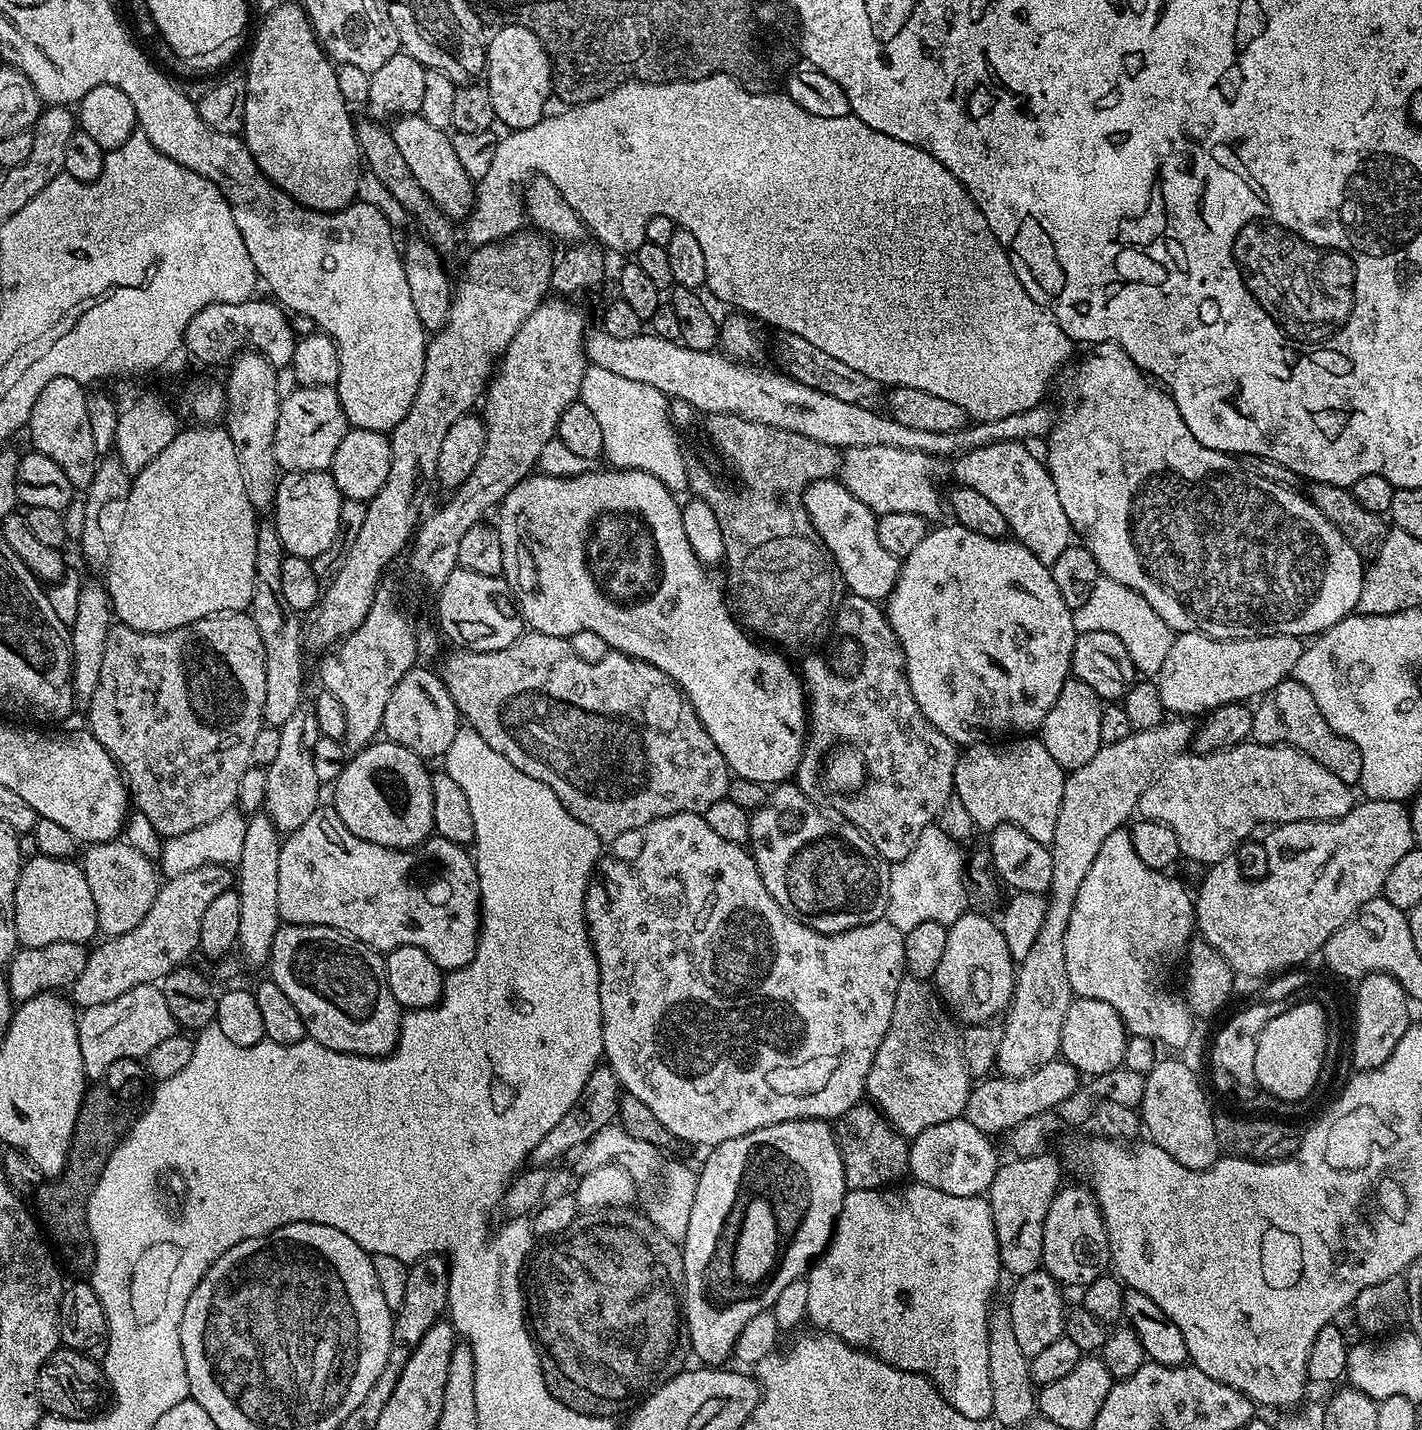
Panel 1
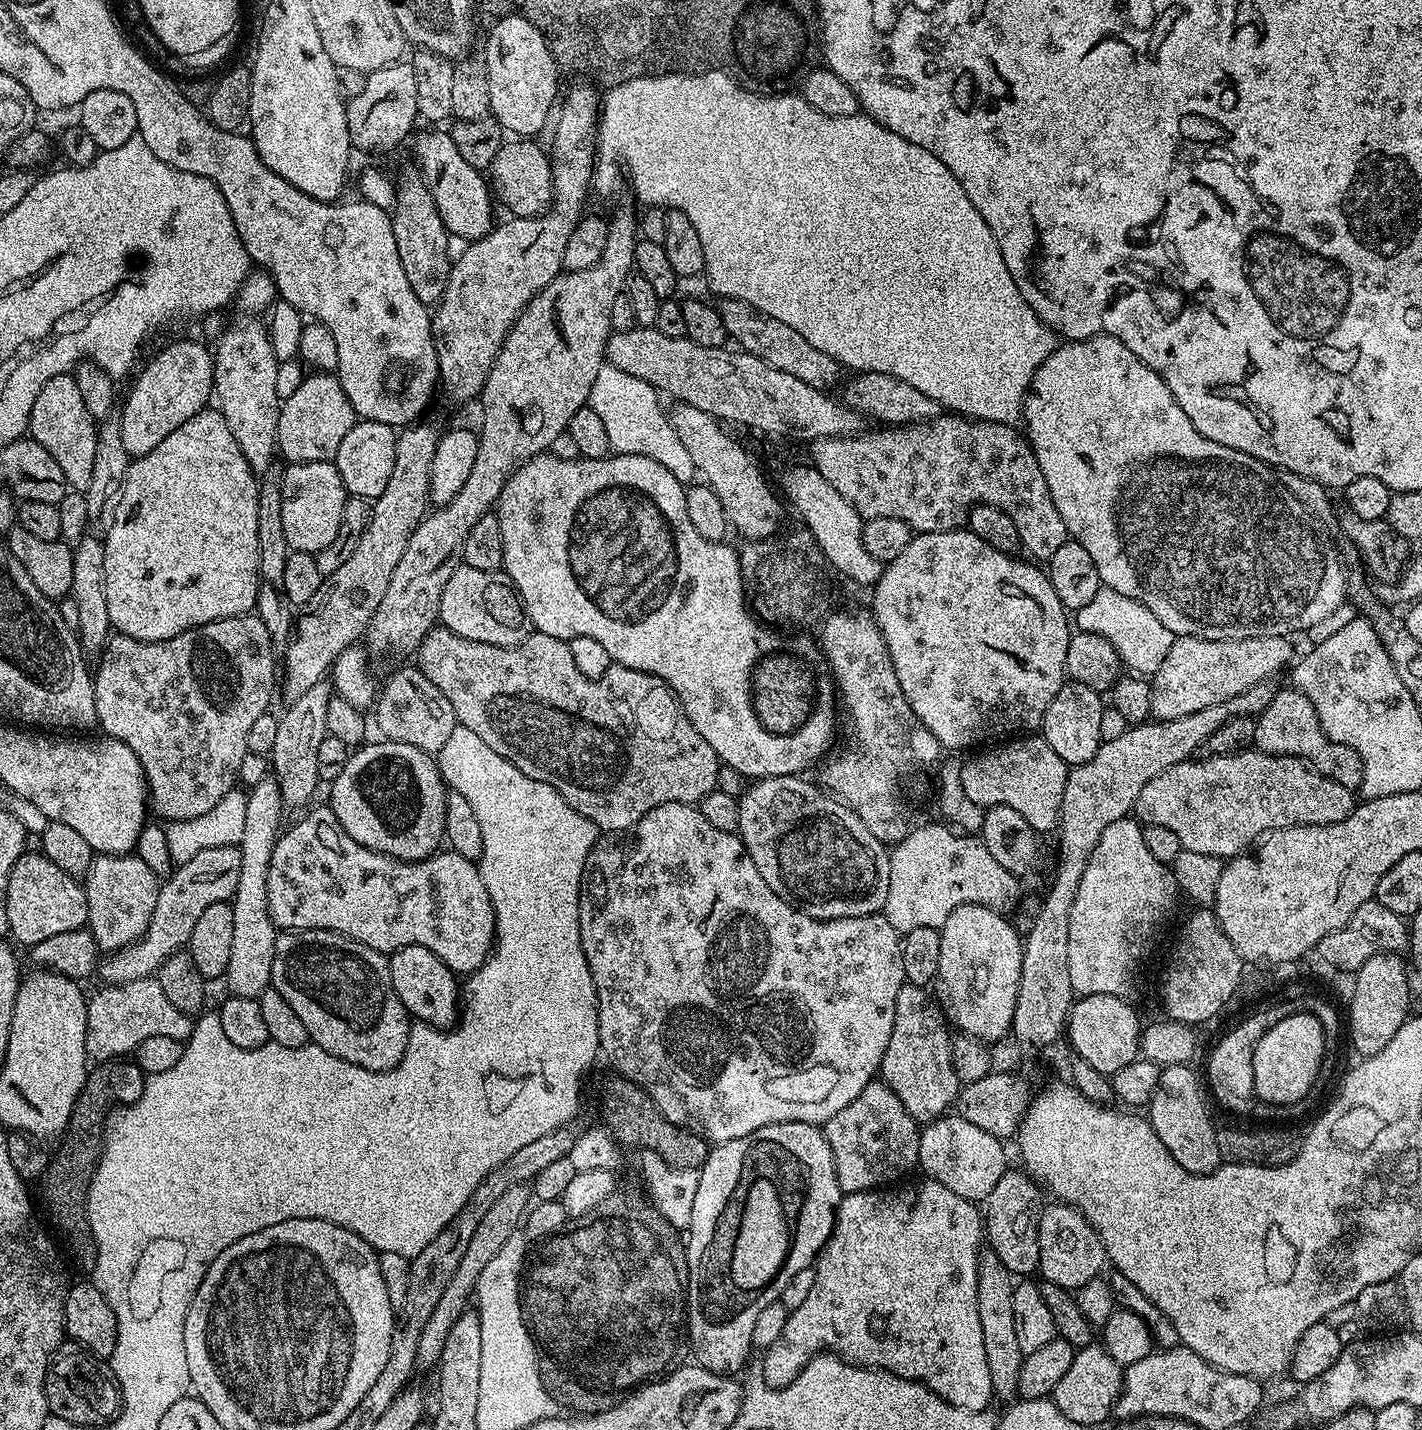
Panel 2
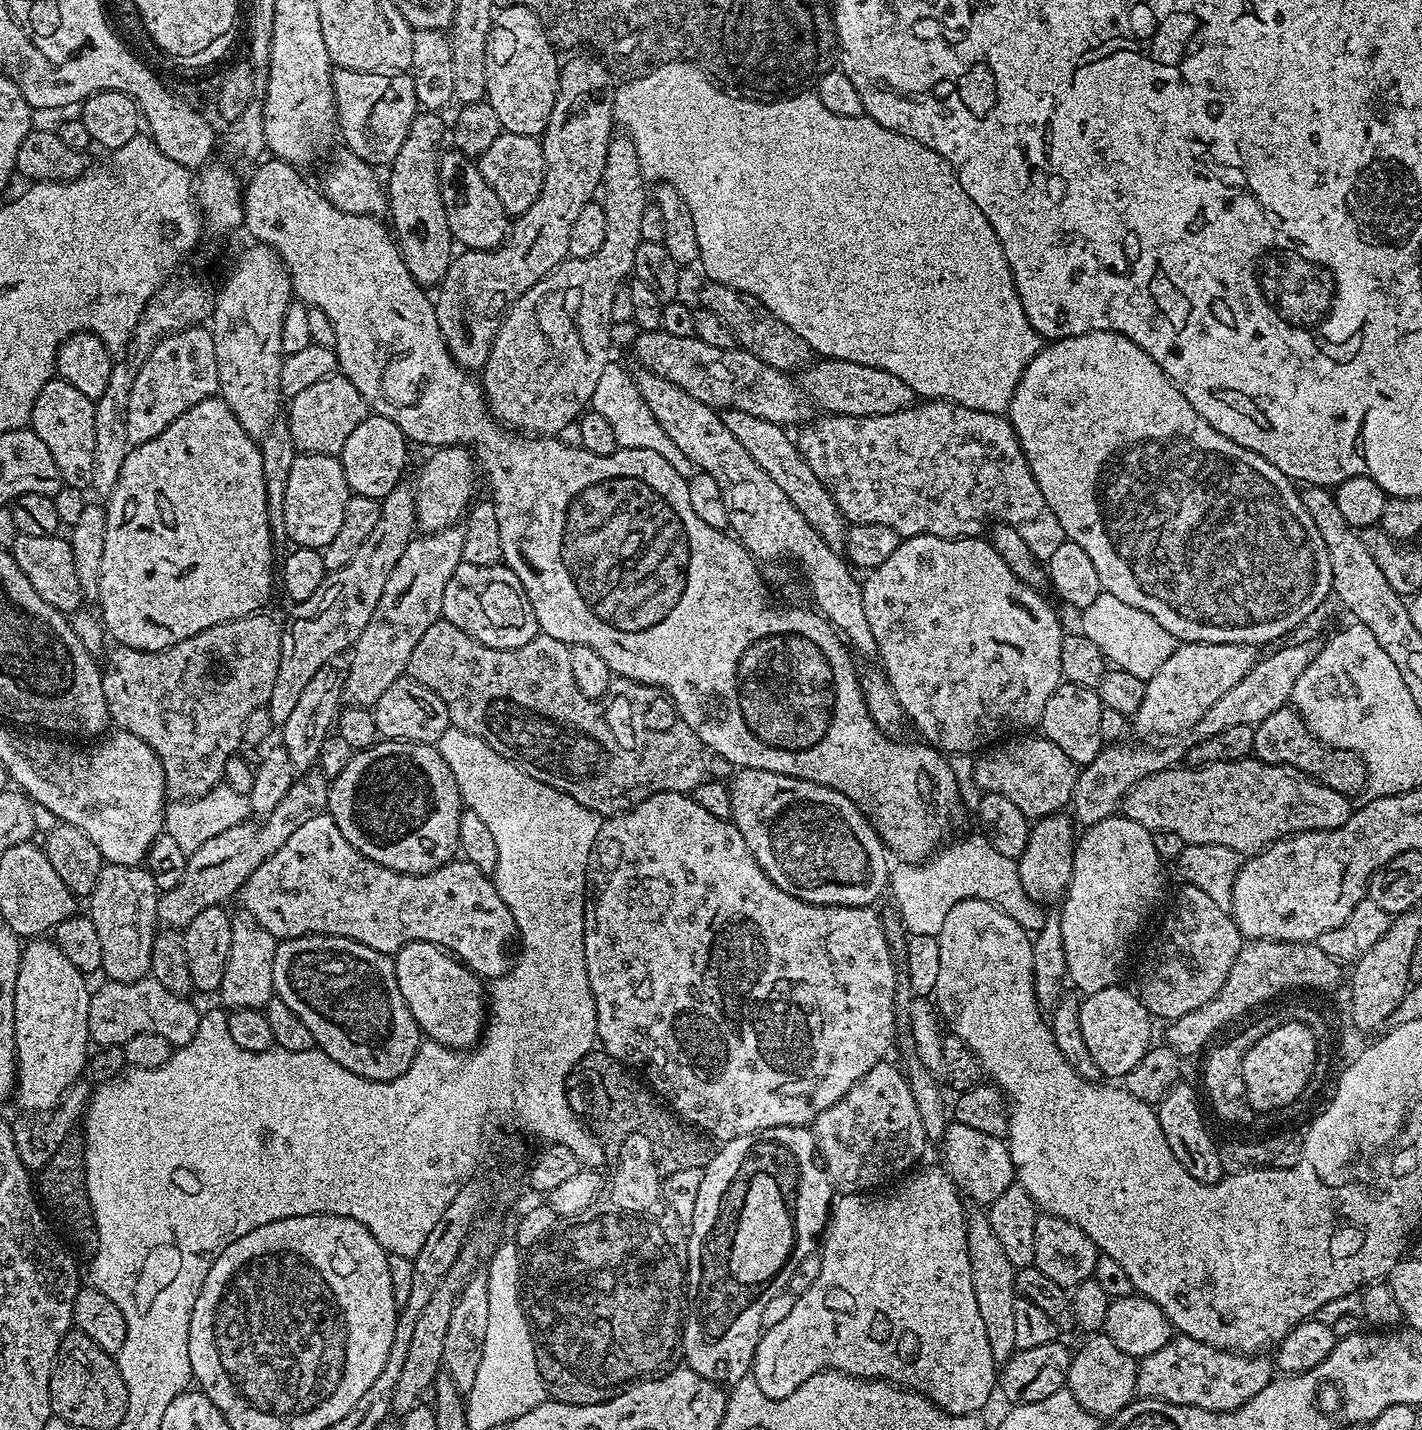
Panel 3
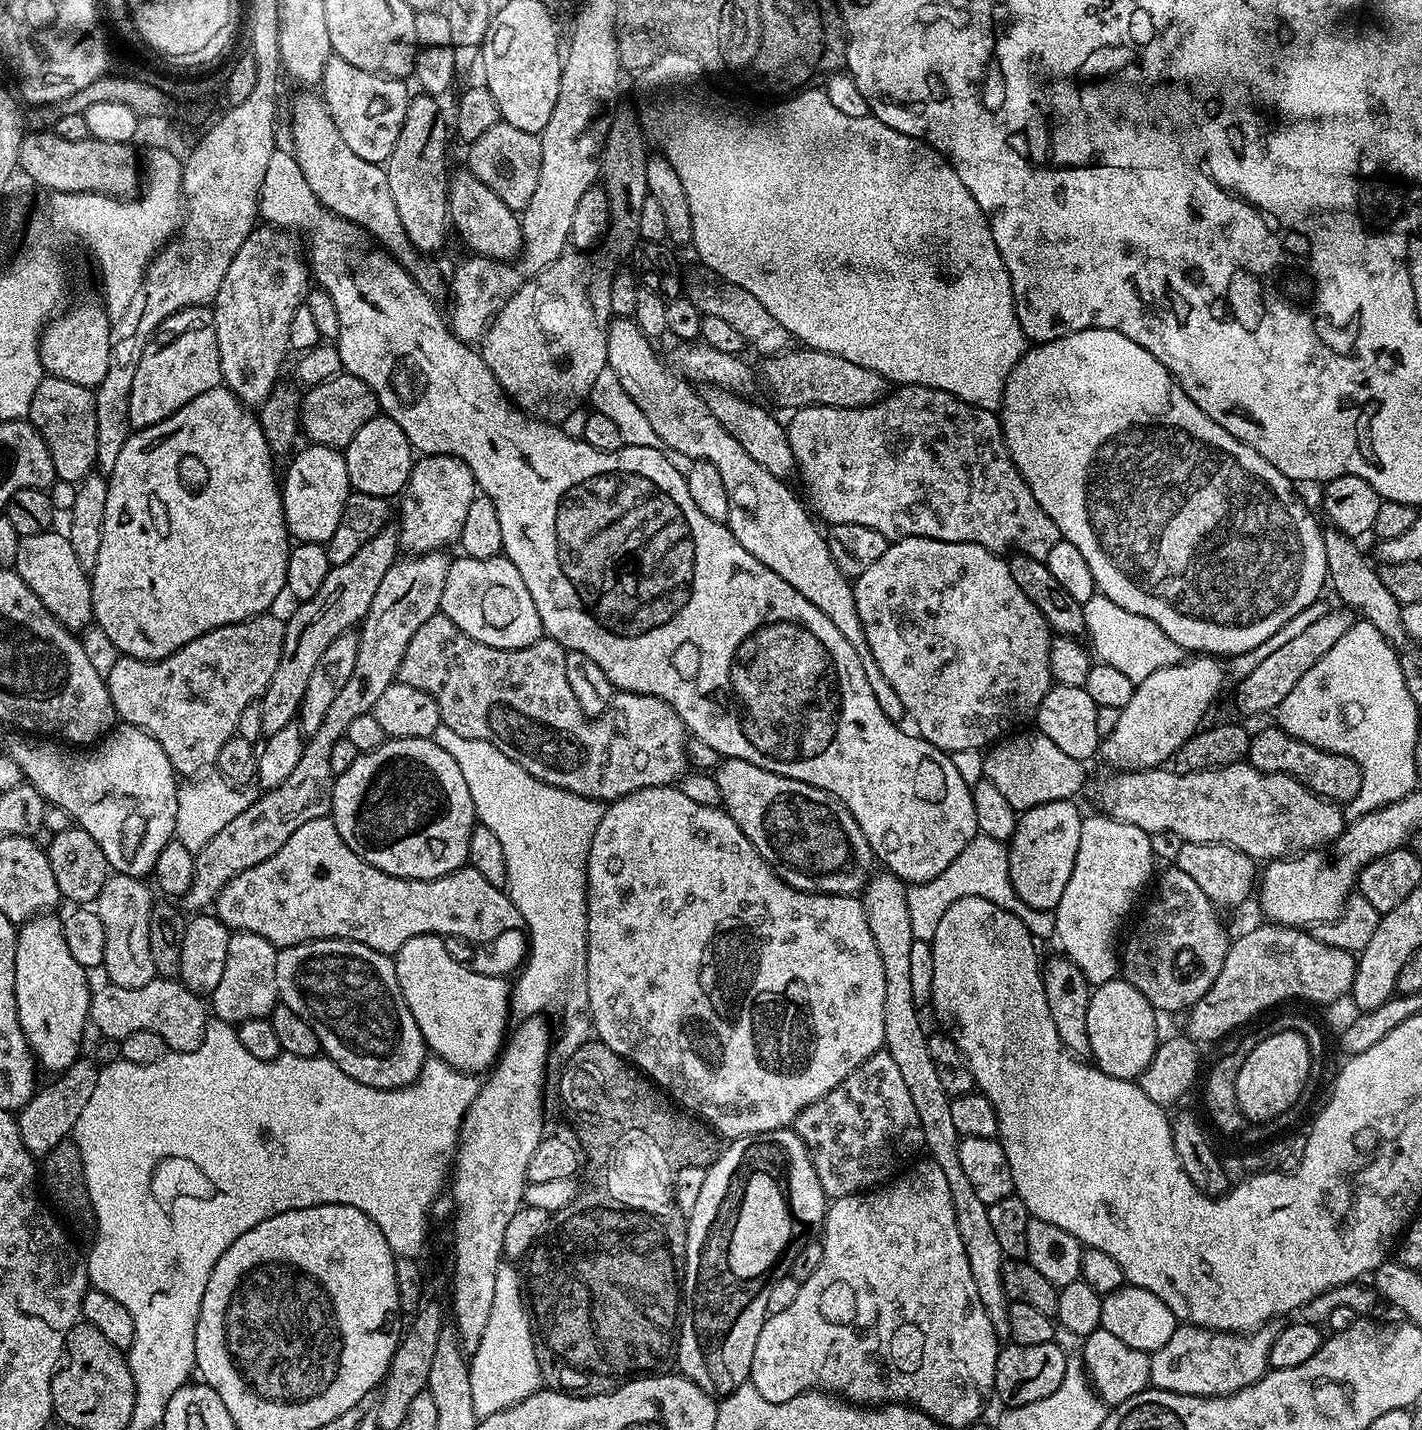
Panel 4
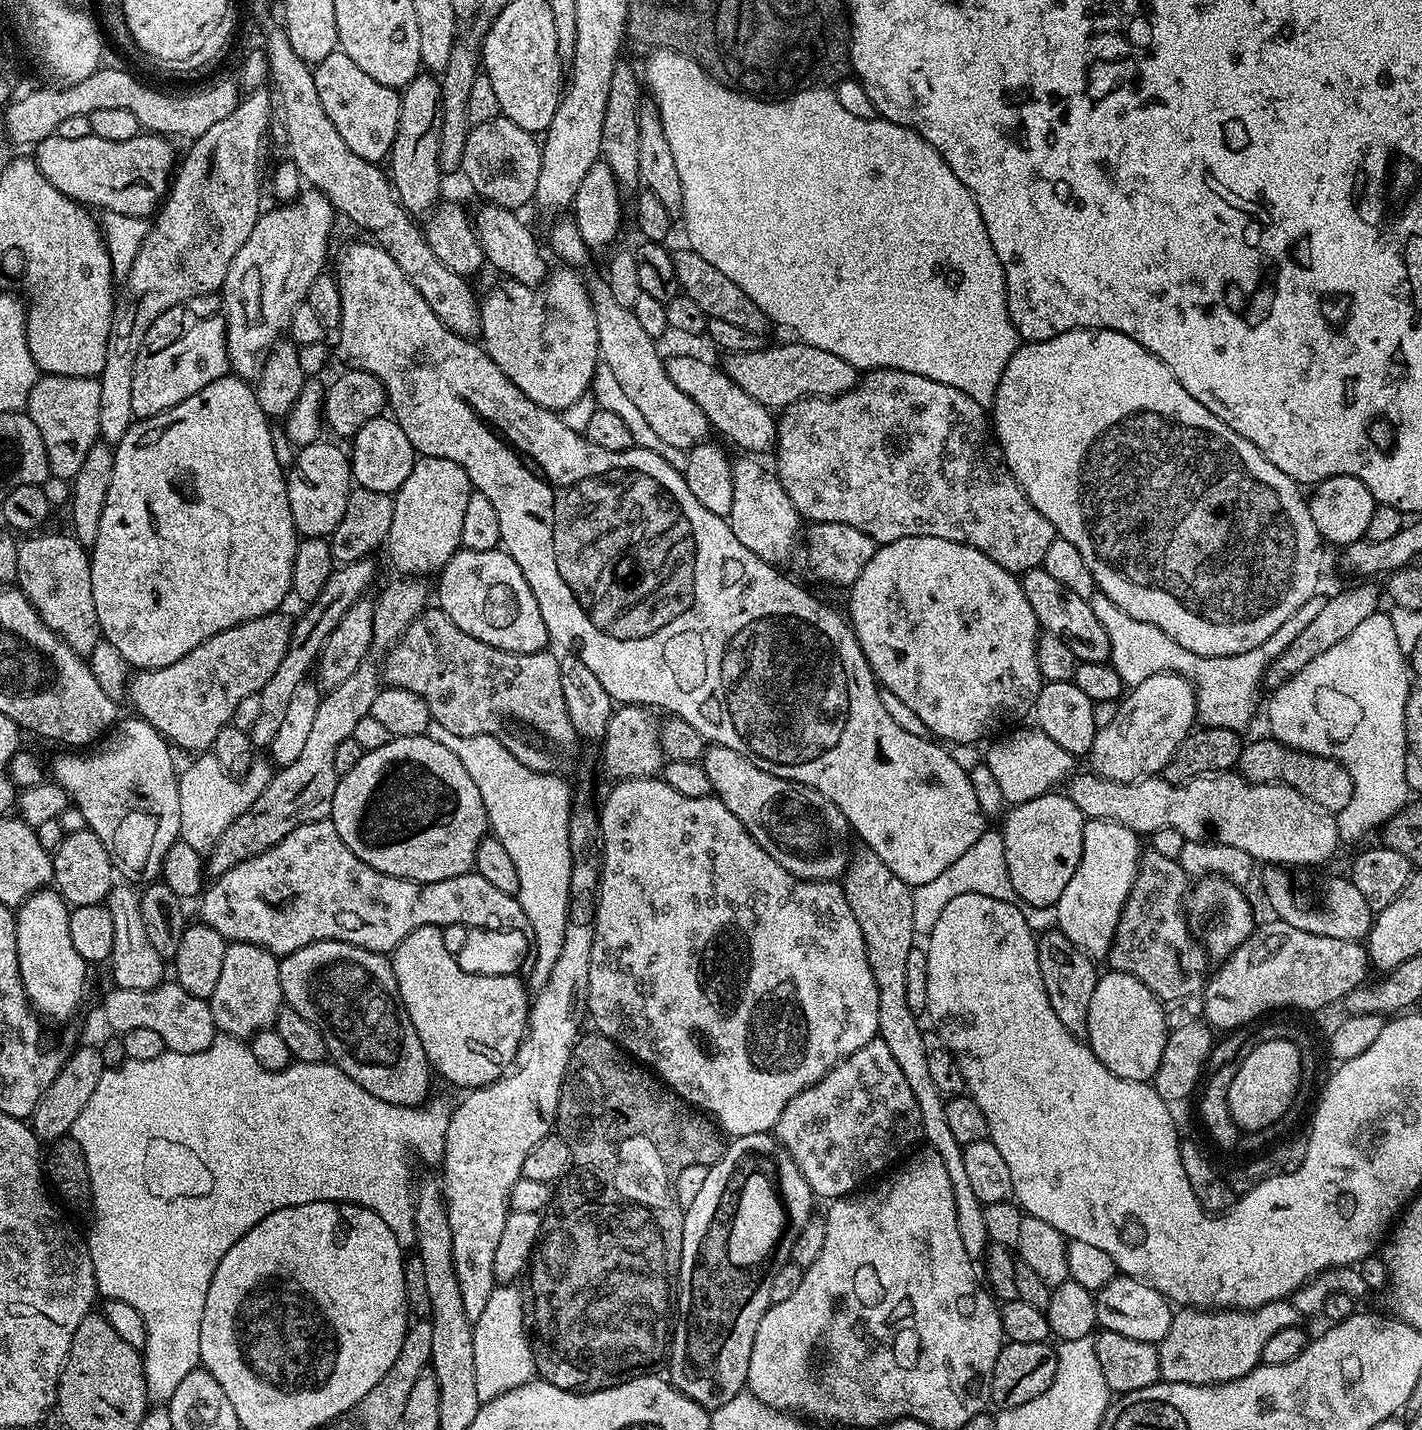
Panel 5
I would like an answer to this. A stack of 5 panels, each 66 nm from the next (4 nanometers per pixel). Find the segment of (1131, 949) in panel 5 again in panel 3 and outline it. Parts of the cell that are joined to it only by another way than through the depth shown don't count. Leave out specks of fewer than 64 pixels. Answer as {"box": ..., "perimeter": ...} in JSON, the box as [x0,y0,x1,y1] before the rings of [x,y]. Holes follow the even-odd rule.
{"box":[1138,884,1246,1022],"perimeter":[[[1184,884],[1181,889],[1176,896],[1176,908],[1170,909],[1160,924],[1160,933],[1152,944],[1138,987],[1149,1016],[1163,1022],[1182,1018],[1182,1014],[1190,1014],[1190,1010],[1198,1010],[1198,1006],[1206,1006],[1206,1002],[1213,1000],[1246,943],[1229,909],[1218,907],[1197,886]]]}

